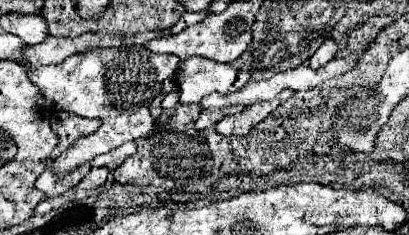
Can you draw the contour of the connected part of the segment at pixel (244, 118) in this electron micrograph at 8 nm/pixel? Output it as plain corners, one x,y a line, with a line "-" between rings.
285,89
281,91
275,99
271,101
257,101
249,107
245,107
241,113
237,115
225,115
217,125
215,129
221,133
221,135
247,135
259,121
263,121
269,113
273,113
283,101
287,101
289,97
293,95
291,89

